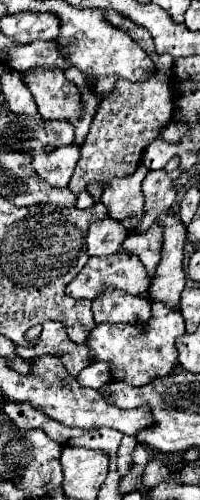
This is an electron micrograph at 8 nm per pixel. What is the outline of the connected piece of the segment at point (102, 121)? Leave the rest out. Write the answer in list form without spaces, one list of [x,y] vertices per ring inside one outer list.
[[[157,73],[143,83],[117,81],[111,97],[101,99],[93,125],[81,145],[81,159],[69,181],[69,189],[81,193],[89,183],[107,183],[115,175],[131,175],[143,155],[143,149],[159,135],[159,129],[173,117],[173,85],[167,75]]]

